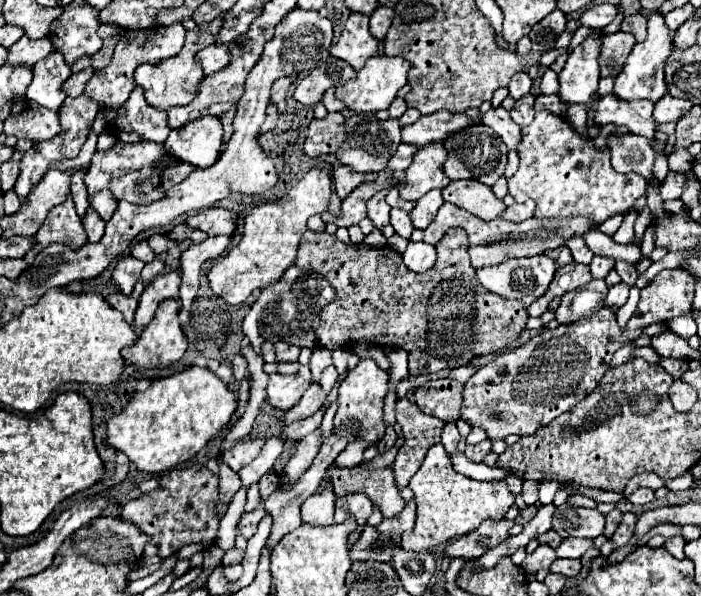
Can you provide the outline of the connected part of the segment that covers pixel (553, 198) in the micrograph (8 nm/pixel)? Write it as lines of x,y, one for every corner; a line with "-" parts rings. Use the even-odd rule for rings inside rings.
536,112
530,126
522,128
522,140
516,148
520,166
508,180
508,194
516,202
532,198
536,202
534,218
570,218
586,216
596,226
614,214
632,210
640,196
646,196
646,180
640,174
620,174
610,166
610,150
596,148
594,138
578,134
566,118
548,112

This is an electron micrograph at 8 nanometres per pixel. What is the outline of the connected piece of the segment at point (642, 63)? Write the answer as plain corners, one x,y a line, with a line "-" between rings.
654,12
648,16
648,38
644,42
638,42
634,46
634,50
630,52
622,72
616,76
616,84
614,84
614,94
622,100
636,100
636,98
646,98
646,100
660,100
666,94
666,86
664,86
664,66
666,66
666,58
670,56
670,52
674,50
674,38
672,32
668,30
668,26
664,24
664,18

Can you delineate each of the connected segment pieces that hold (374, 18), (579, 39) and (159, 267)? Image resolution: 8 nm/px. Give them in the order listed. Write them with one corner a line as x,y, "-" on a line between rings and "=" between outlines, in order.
380,6
380,10
374,10
372,16
370,16
370,32
378,40
384,40
386,32
388,32
388,28
392,24
392,18
394,18
394,10
=
585,26
579,27
574,33
570,45
568,46
568,54
572,52
572,50
580,45
588,36
591,36
592,34
592,28
587,28
=
156,256
152,262
148,262
148,264
144,266
144,270
142,270
142,280
144,280
144,282
152,282
162,270
164,270
164,260
162,260
162,256

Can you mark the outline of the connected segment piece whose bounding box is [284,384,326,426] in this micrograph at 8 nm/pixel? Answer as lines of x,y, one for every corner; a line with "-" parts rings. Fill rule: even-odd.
312,384
304,396
300,398
300,402
296,406
292,406
290,410
284,412
284,424
292,424
296,420
302,420
302,418
308,418
312,416
316,410
320,410
320,406
324,404
326,400
326,392
320,388
320,384

